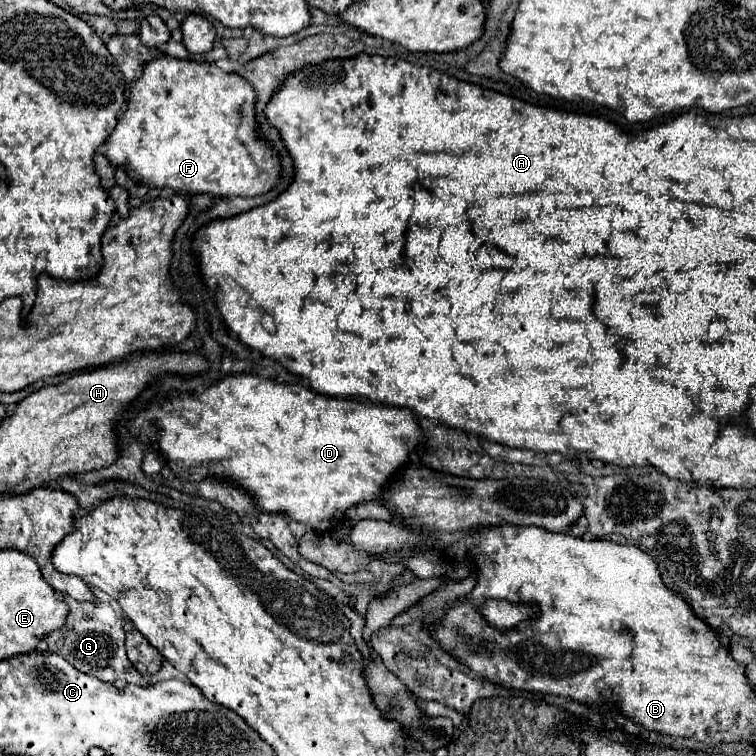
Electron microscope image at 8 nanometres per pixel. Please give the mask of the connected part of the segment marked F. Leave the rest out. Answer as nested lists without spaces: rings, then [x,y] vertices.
[[[162,56],[146,64],[142,78],[130,84],[128,110],[106,142],[106,156],[112,166],[124,168],[134,180],[140,180],[150,188],[244,198],[266,194],[280,184],[282,164],[270,142],[260,136],[254,104],[256,90],[242,76],[228,74],[216,64]]]

